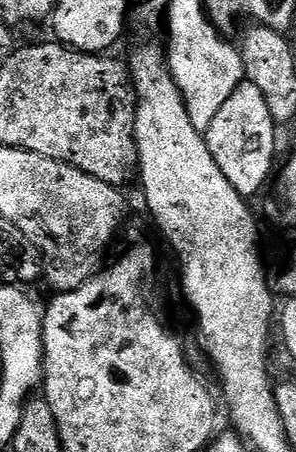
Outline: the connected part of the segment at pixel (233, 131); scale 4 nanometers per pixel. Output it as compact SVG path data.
M243 81L228 97L228 101L224 101L220 113L216 113L212 125L204 132L208 149L216 165L220 165L220 173L228 177L228 185L232 185L232 189L236 189L236 193L243 197L251 197L250 195L256 194L269 179L271 182L272 172L275 170L274 130L276 124L272 113L268 113L264 93L260 93L256 85Z

